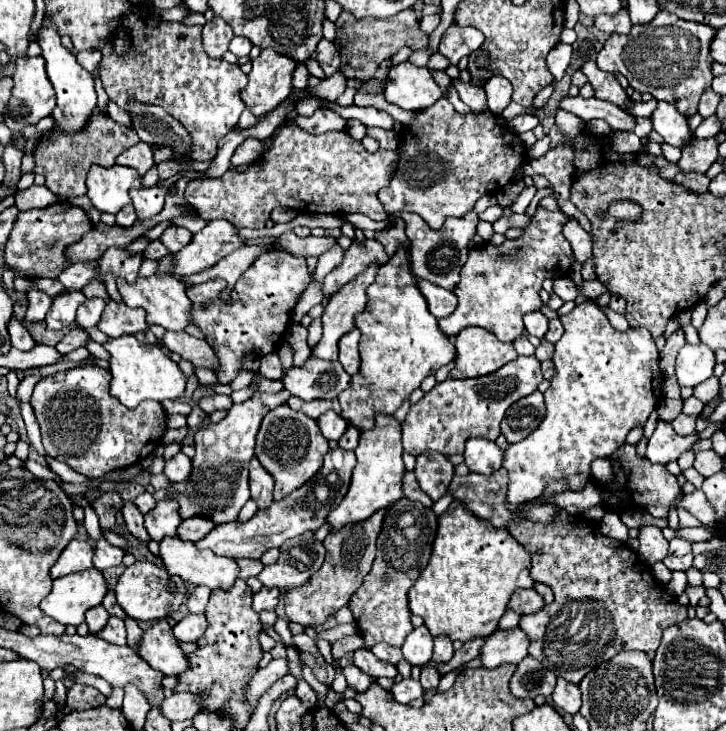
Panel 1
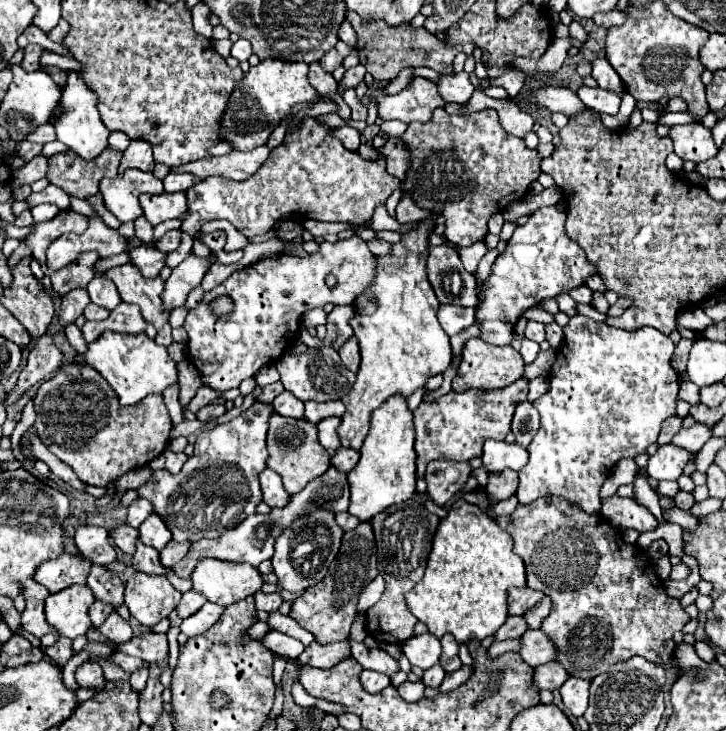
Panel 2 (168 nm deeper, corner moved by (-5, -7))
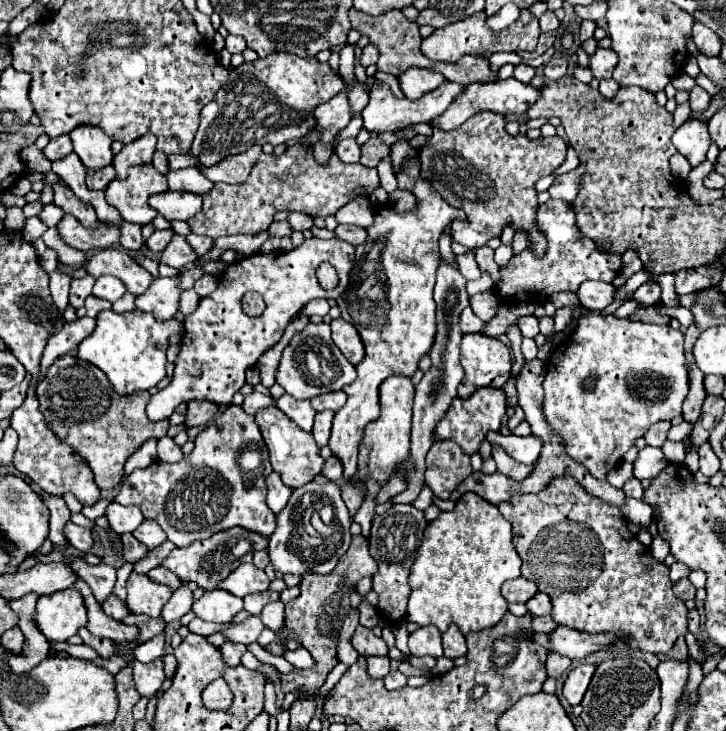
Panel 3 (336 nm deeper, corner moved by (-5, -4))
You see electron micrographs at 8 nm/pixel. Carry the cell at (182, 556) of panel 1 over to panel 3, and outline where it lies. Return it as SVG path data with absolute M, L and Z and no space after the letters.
M242 563L228 579L224 579L218 587L230 591L232 595L246 597L248 593L262 593L270 585L264 569L254 567L252 563Z

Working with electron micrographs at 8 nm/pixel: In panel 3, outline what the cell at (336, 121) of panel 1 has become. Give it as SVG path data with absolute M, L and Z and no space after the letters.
M344 139L338 149L336 155L344 161L344 163L358 163L360 161L360 145L356 143L356 139Z

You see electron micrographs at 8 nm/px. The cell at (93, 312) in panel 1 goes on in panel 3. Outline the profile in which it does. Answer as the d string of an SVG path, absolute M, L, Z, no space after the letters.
M94 295L86 297L86 315L88 317L96 317L98 311L104 311L104 309L110 309L110 307L112 307L112 303L106 301L106 299L98 299Z

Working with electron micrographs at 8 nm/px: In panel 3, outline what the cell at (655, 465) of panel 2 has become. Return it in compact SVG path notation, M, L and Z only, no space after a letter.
M644 447L640 449L636 461L634 461L634 477L638 481L644 479L652 479L654 475L658 475L664 467L666 467L668 459L664 457L662 449L658 447Z

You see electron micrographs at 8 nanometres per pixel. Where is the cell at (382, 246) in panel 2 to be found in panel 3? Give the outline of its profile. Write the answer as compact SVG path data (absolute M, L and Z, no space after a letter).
M338 225L334 229L334 235L342 241L348 241L354 247L366 241L366 231L362 227L356 227L356 225Z

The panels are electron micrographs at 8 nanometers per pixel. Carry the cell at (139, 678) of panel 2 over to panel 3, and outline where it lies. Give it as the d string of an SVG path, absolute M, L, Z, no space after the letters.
M164 631L156 637L152 637L150 641L146 641L144 645L140 645L136 651L134 651L134 657L142 663L148 663L148 661L154 661L156 657L162 657L164 655L164 643L166 643L166 637L164 637Z

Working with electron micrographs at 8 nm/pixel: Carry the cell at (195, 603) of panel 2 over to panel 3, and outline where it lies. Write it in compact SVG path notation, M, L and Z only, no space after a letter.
M184 585L176 593L172 593L168 603L162 607L162 619L166 623L170 623L174 619L180 619L190 609L192 609L192 591L190 591L190 587Z

